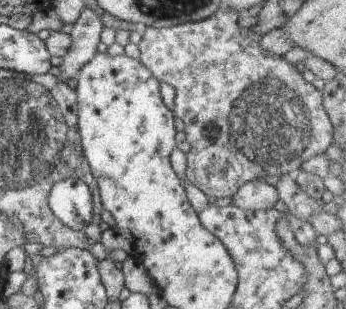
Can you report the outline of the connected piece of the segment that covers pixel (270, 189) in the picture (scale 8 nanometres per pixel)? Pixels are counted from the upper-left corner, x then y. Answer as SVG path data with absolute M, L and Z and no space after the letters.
M264 179L246 182L232 196L233 205L246 211L273 209L278 199L278 190Z

